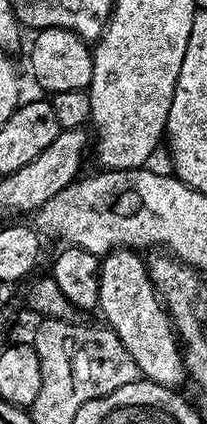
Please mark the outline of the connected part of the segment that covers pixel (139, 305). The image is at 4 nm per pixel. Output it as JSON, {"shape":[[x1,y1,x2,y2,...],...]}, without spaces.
{"shape":[[115,249,102,258,97,309,103,312,102,320,119,336,129,355,133,355,146,380,172,387,182,386,185,370,178,336,149,279,147,262,136,250]]}

